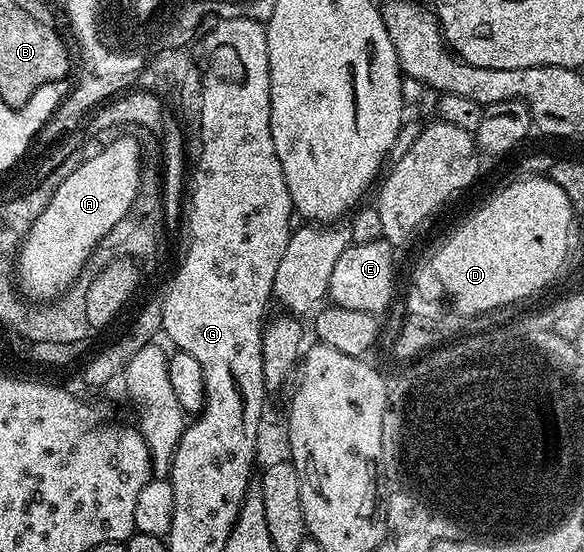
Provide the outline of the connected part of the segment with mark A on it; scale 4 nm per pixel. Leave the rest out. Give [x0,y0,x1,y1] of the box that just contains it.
[17,137,140,301]

